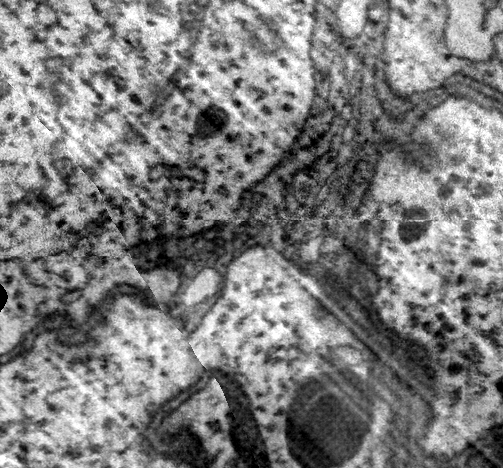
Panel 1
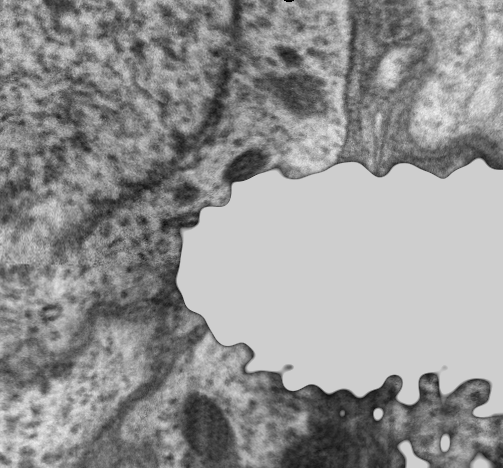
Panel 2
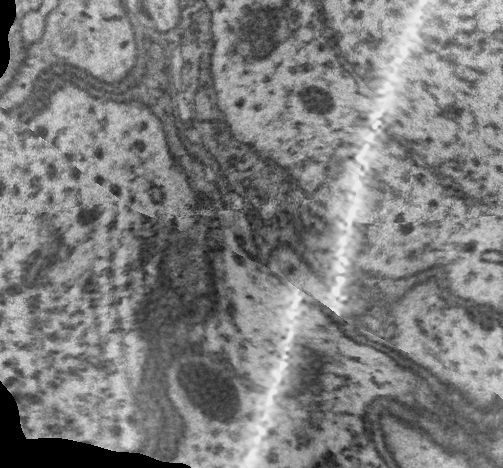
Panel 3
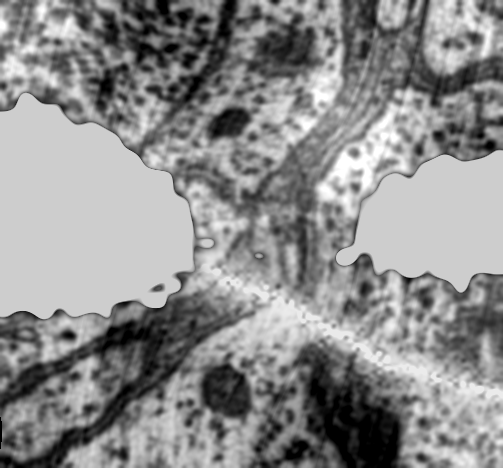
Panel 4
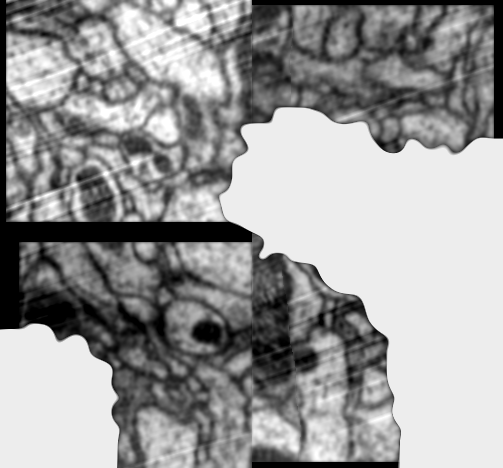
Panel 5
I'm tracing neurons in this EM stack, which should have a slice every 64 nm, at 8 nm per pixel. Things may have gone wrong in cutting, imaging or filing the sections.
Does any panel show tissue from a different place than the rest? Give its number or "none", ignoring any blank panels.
5

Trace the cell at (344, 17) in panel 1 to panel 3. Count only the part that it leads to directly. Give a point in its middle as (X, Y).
(159, 0)

